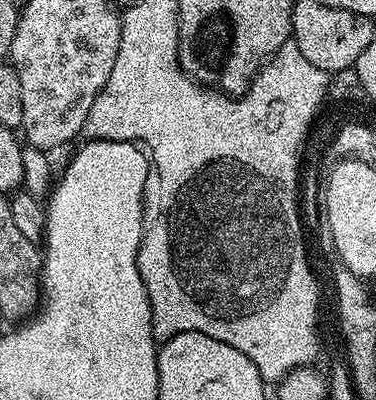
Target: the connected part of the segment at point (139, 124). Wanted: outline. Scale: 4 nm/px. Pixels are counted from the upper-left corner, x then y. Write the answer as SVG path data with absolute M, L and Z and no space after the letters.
M122 26L116 64L112 64L112 76L108 76L104 88L96 96L88 112L84 134L90 140L141 144L148 151L153 169L156 171L156 178L158 174L158 182L162 185L162 195L158 198L158 215L155 216L151 226L149 223L145 227L142 243L138 249L138 271L148 292L154 337L165 340L180 332L204 332L204 336L224 340L224 344L232 344L232 348L244 352L244 356L248 356L248 360L256 364L263 382L277 384L299 366L311 365L315 361L313 358L318 354L318 282L314 279L309 264L306 263L306 246L302 243L304 218L292 205L292 182L282 182L282 178L286 178L286 162L290 162L291 156L294 155L293 149L266 150L265 142L270 138L271 126L276 118L284 118L281 127L283 131L302 130L305 121L310 118L310 113L323 106L328 97L327 71L316 68L316 64L304 60L304 52L300 52L300 48L293 40L288 41L267 61L264 69L274 70L274 82L270 82L266 90L258 90L258 102L254 104L254 86L246 89L244 100L235 100L213 88L203 88L184 73L178 65L178 58L162 58L162 46L154 46L150 38L154 38L154 30L146 30L146 26Z

